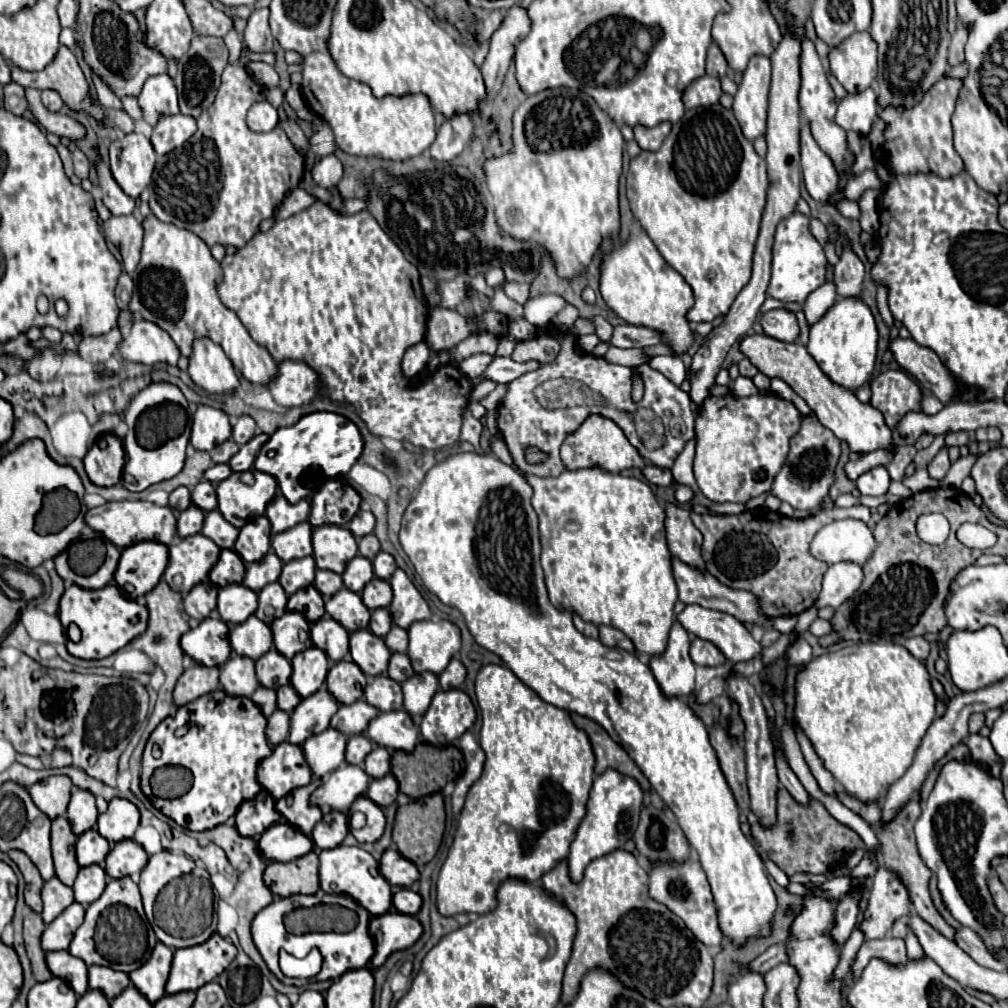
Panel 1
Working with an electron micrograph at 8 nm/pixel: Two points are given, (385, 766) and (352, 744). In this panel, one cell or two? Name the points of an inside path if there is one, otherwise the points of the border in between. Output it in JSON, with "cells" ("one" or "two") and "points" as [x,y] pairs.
{"cells":"two","points":[[364,766],[365,757],[367,757],[367,755],[375,748],[375,746]]}

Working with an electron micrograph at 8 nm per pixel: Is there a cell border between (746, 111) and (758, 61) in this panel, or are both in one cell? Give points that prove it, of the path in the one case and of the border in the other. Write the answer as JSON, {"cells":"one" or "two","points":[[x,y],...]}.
{"cells":"one","points":[[750,105]]}

